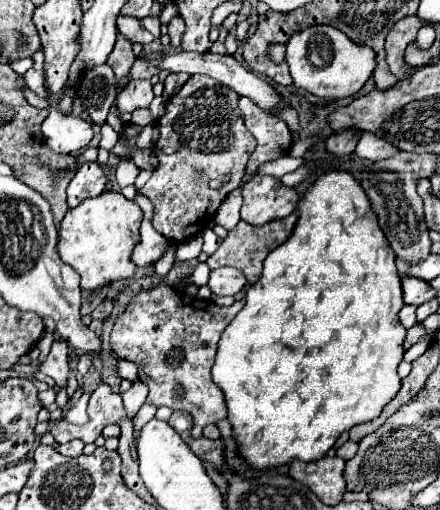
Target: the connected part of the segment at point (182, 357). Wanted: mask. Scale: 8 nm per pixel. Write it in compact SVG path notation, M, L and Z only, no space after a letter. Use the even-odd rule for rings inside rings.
M162 282L132 298L126 312L118 316L112 328L112 352L138 366L138 380L142 380L150 390L146 404L168 406L172 410L192 414L192 438L200 438L204 426L218 424L226 418L226 398L212 382L210 370L216 358L220 334L242 306L244 302L238 300L224 308L212 300L192 298ZM178 386L184 390L182 396L176 396Z

